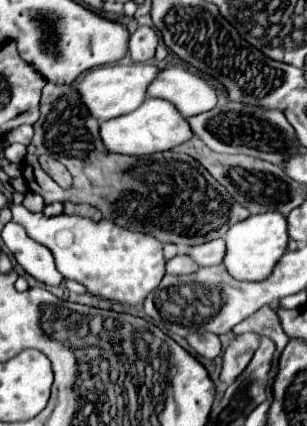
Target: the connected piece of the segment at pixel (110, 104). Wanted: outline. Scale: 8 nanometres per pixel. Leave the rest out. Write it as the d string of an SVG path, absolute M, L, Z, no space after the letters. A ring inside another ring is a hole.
M150 64L98 66L98 68L92 68L90 72L84 74L84 78L76 84L76 92L82 100L82 104L88 108L88 112L96 120L104 122L104 120L128 114L130 110L140 106L140 102L146 98L146 86L156 76L156 72L158 72L158 68L150 66Z

